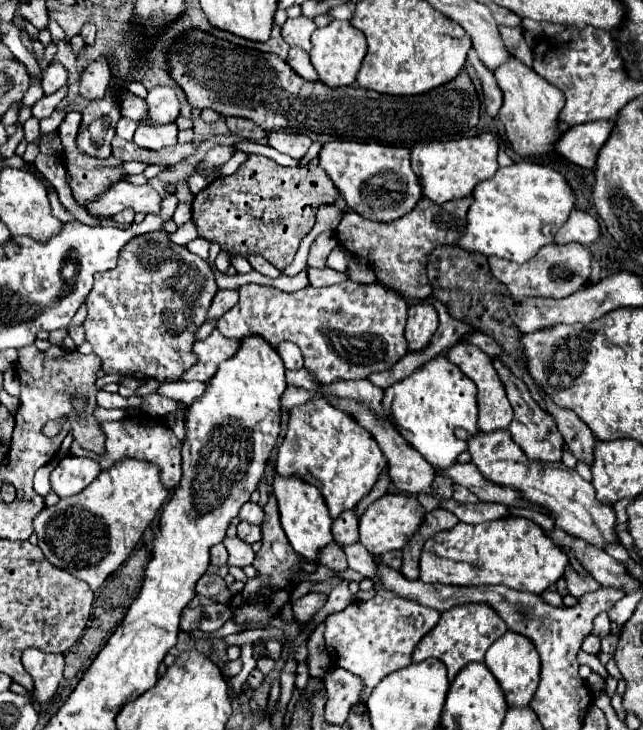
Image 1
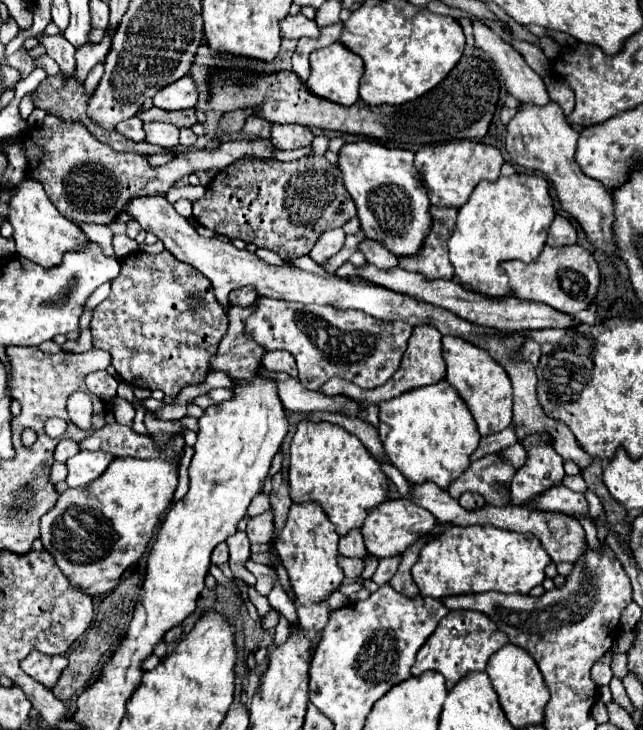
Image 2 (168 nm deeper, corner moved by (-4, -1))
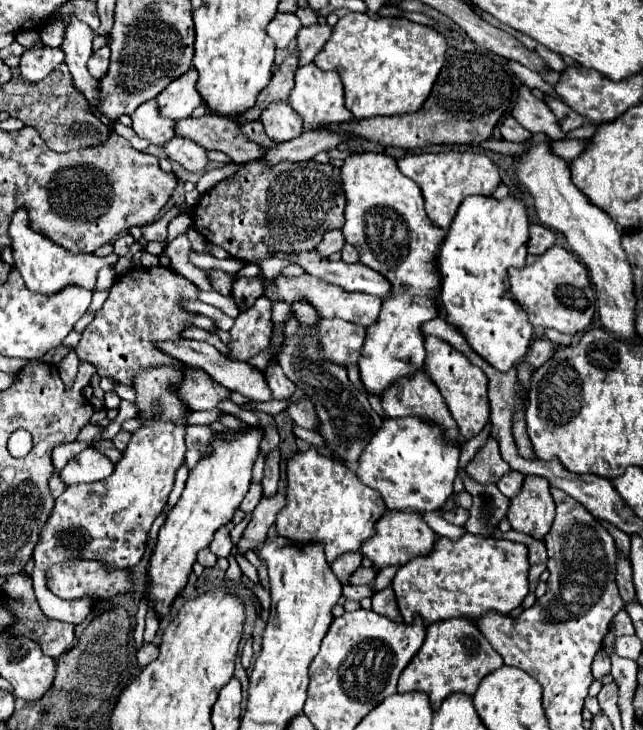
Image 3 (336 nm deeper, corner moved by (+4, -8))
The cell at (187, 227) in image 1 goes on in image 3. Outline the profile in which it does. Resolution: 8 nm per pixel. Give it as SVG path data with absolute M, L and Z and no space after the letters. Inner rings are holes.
M16 211L16 215L12 217L10 223L10 237L12 237L12 251L14 251L14 261L16 261L16 271L20 271L26 287L34 293L42 293L42 295L56 295L62 289L76 285L76 287L84 287L88 291L94 289L96 285L96 273L106 267L106 265L114 265L118 261L118 257L112 253L108 257L96 257L96 255L72 255L70 251L64 251L64 247L52 245L50 239L44 239L44 235L40 237L40 233L34 233L28 227L28 215L26 211Z

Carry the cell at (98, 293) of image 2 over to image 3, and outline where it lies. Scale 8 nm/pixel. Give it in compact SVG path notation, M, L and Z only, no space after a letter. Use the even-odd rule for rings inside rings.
M104 267L98 271L98 281L96 281L96 289L110 289L112 283L116 279L116 273L112 267Z

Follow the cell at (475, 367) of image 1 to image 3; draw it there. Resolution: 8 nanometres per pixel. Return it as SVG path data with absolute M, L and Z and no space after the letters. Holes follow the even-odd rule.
M426 337L426 363L424 363L424 373L428 375L428 379L438 387L438 391L442 393L454 421L458 423L458 429L462 433L462 437L468 441L472 439L476 433L482 431L482 427L488 423L490 415L488 415L488 379L482 373L480 367L472 365L468 361L466 355L462 355L458 349L450 347L450 343L446 343L444 339L438 337Z

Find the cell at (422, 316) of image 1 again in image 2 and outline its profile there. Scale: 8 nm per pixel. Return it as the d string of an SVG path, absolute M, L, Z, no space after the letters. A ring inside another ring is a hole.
M420 324L414 328L410 340L408 340L408 348L404 352L404 360L400 364L400 368L392 374L392 378L374 388L374 390L362 390L356 384L348 384L344 380L332 380L332 394L344 394L362 402L370 402L370 404L378 404L382 400L392 400L412 388L420 388L420 386L428 386L428 384L436 384L438 380L442 380L442 376L446 374L446 366L442 360L442 334L436 330L436 326L432 324Z

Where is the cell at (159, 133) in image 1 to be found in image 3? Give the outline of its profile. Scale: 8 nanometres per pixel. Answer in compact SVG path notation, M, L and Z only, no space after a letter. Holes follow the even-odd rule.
M156 99L142 103L132 115L132 129L138 137L148 139L152 145L162 145L174 137L176 121L160 115L160 107Z

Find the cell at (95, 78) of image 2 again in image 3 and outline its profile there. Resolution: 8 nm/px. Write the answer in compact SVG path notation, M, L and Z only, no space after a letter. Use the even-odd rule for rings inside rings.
M102 47L100 51L96 51L88 61L90 75L96 79L102 79L108 73L108 61L110 61L110 49L108 47Z

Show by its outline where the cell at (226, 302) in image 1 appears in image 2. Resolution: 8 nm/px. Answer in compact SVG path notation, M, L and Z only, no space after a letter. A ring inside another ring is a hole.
M238 288L236 292L230 292L230 304L236 306L252 306L252 300L256 300L256 290L254 288Z

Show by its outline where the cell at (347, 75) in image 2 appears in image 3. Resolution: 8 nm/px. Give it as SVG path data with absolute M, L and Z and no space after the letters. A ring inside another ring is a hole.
M314 63L298 67L294 89L290 91L288 103L294 111L300 113L304 129L332 127L352 119L352 113L344 105L344 87L340 83L340 75L336 75L336 71L320 71Z

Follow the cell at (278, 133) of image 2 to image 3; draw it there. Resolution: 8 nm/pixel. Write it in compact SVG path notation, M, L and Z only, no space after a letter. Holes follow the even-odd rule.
M274 101L270 103L262 115L260 121L266 129L266 135L272 141L284 143L294 139L296 135L302 135L302 123L300 123L300 115L296 115L296 111L292 111L288 101Z

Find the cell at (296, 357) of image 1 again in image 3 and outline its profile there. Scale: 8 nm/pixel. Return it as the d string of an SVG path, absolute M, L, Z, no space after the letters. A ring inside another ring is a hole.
M272 363L268 367L266 379L268 379L268 387L270 387L274 399L290 399L296 391L296 385L288 377L284 377L284 373L280 371L280 367L276 363Z

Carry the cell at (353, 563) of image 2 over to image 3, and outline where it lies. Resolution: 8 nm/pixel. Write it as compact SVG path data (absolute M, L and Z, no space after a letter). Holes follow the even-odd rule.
M358 567L356 575L352 575L352 583L354 585L370 585L374 581L374 577L378 575L376 567Z

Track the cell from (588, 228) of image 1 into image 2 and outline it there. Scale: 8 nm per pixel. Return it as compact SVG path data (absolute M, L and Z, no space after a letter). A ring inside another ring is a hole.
M556 216L546 244L548 246L568 246L568 244L576 244L576 242L578 242L578 232L576 232L572 220L566 216Z

